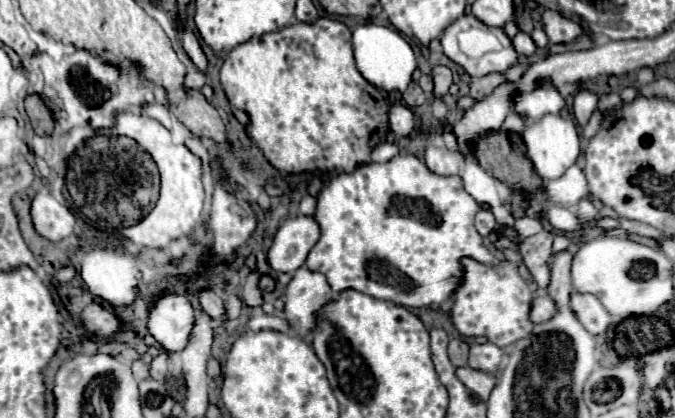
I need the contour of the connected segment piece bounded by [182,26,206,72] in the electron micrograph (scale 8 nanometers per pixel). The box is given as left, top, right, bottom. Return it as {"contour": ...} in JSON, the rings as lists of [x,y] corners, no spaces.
{"contour":[[[184,26],[184,30],[182,30],[182,46],[188,52],[188,56],[192,58],[192,62],[196,64],[196,68],[206,72],[206,56],[204,56],[204,52],[200,48],[200,42],[198,42],[196,34],[188,26]]]}

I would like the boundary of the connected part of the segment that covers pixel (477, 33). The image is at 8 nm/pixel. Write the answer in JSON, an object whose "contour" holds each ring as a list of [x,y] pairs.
{"contour":[[[460,16],[452,26],[442,36],[442,46],[444,54],[460,64],[472,78],[480,78],[492,72],[506,72],[510,66],[518,62],[518,54],[512,46],[512,40],[504,34],[502,28],[492,28],[482,22],[478,22],[474,16]]]}

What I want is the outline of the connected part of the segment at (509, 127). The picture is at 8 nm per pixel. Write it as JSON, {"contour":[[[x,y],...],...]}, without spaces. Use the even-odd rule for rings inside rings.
{"contour":[[[509,112],[508,116],[504,120],[504,126],[501,126],[501,130],[506,130],[506,132],[522,132],[526,128],[526,118],[524,116],[520,116],[520,114],[516,114],[516,112]],[[512,115],[512,120],[510,120],[510,116]]]}

